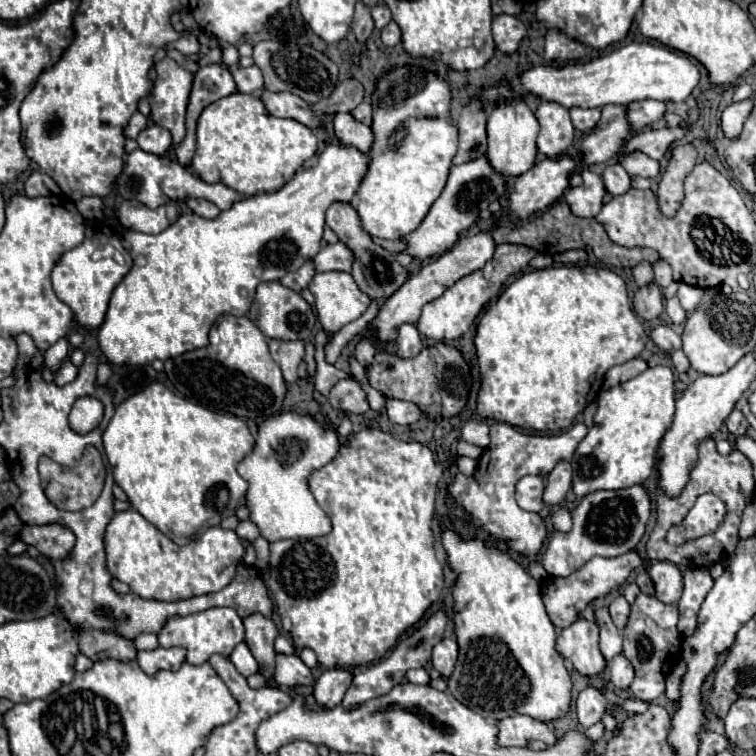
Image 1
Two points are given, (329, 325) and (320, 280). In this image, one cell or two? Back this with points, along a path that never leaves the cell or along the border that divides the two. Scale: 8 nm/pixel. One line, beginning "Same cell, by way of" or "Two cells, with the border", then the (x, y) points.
Same cell, by way of (328, 303)

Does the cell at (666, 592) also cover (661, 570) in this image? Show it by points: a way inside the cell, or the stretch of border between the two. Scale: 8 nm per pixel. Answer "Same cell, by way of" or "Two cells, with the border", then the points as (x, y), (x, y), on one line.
Same cell, by way of (669, 574)

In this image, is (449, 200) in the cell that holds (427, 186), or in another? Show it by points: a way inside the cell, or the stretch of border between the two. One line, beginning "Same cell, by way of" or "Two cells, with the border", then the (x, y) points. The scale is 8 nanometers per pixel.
Two cells, with the border (405, 239), (420, 226), (424, 217), (432, 208), (434, 201), (442, 194), (447, 183), (450, 167), (453, 164)

